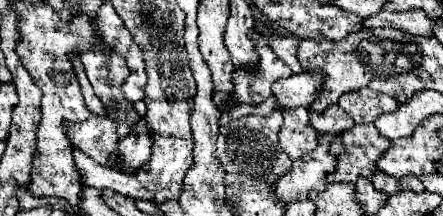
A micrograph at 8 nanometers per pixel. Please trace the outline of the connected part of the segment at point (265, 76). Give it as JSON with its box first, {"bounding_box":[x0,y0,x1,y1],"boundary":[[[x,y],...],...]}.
{"bounding_box":[222,46,292,110],"boundary":[[[256,46],[258,62],[256,68],[236,68],[232,72],[232,94],[222,104],[222,110],[232,110],[238,102],[260,104],[270,96],[270,86],[278,78],[288,78],[292,70],[270,50],[270,46]]]}

